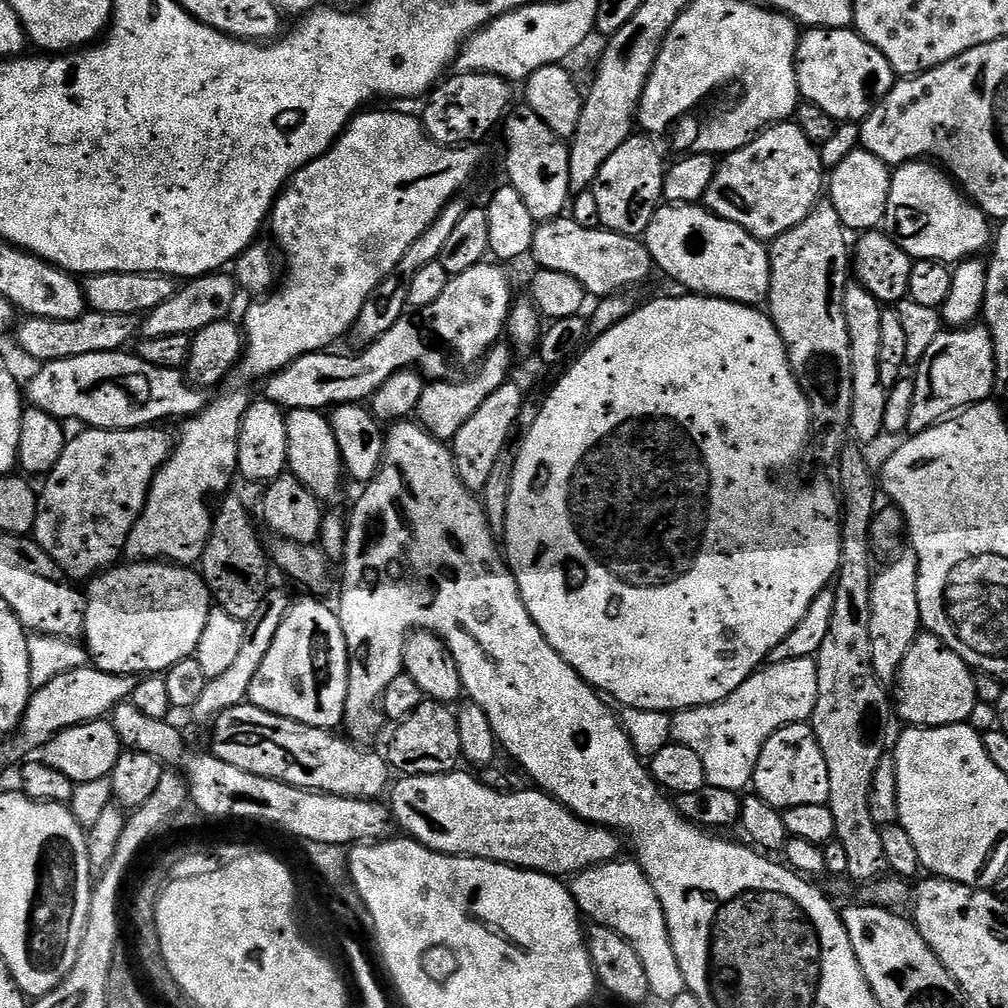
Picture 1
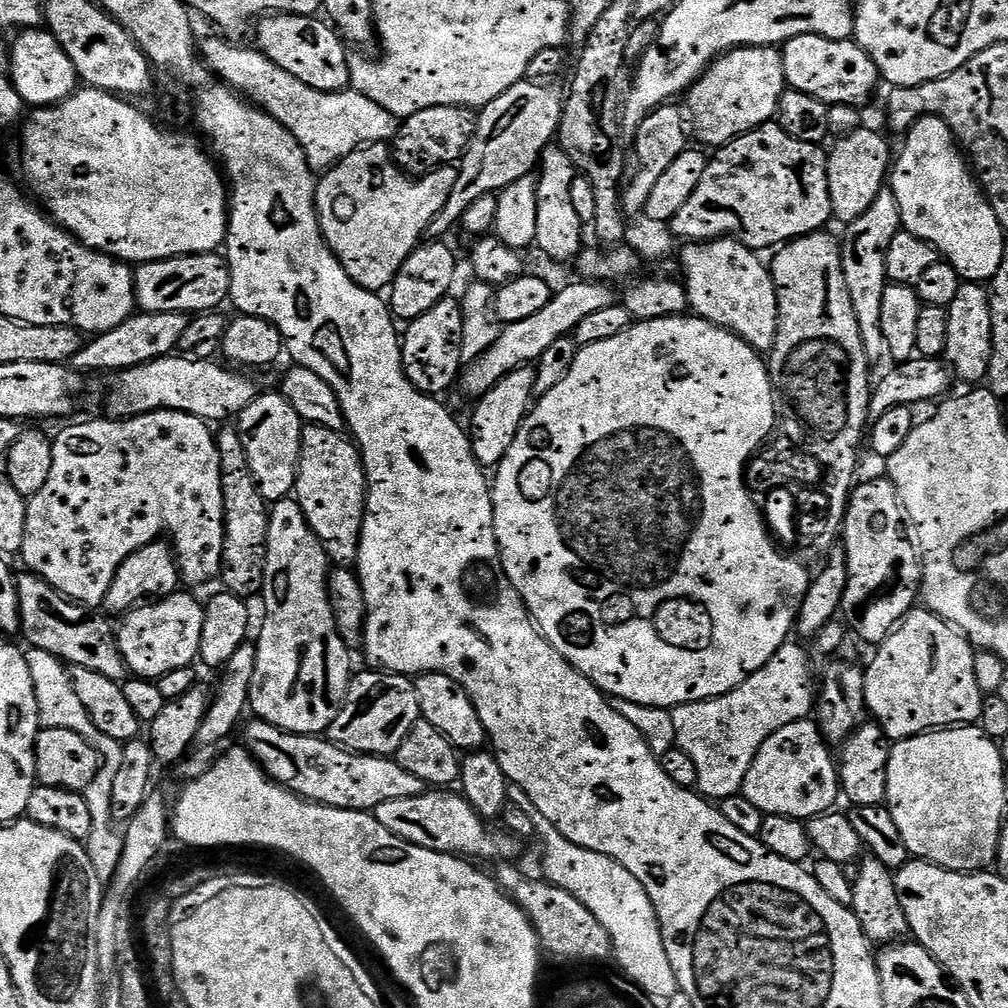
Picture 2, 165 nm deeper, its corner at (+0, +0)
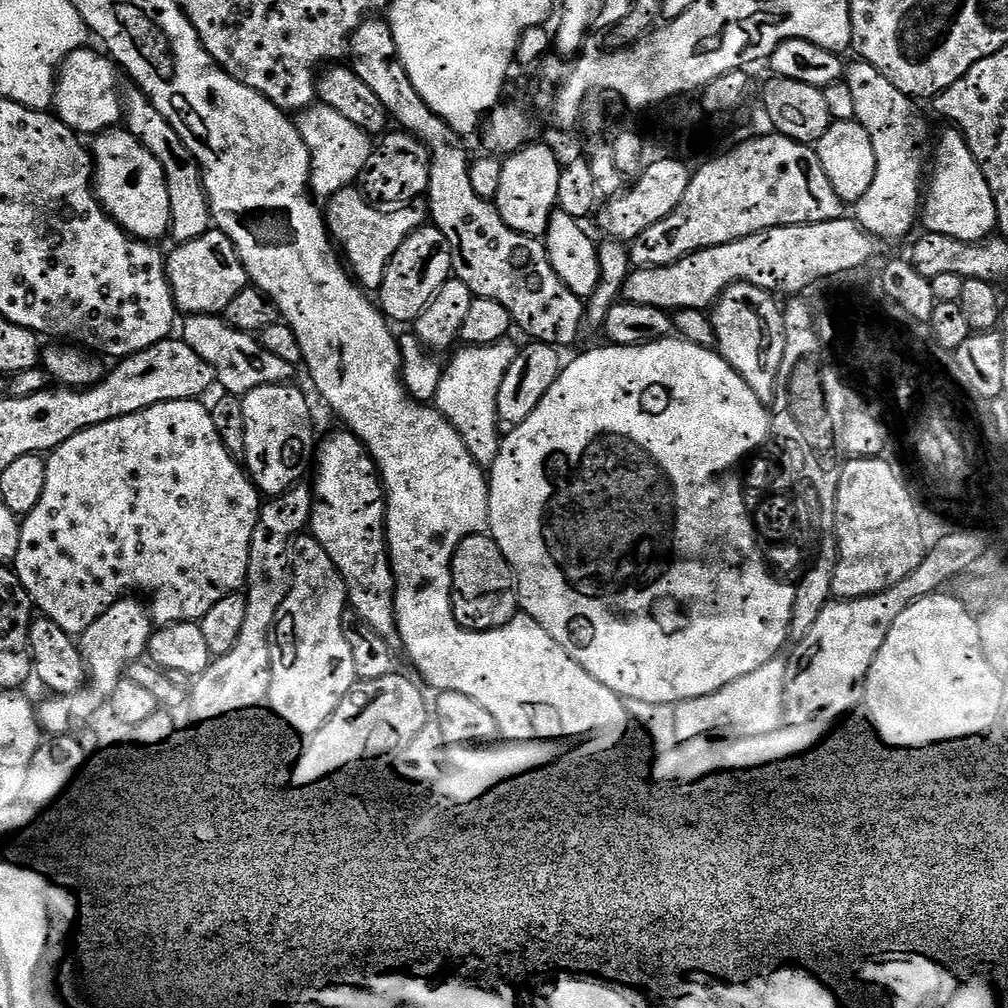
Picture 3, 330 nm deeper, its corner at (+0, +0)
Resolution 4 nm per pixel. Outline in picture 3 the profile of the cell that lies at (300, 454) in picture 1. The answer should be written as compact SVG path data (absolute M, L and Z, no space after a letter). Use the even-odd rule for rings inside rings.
M339 430L328 441L321 443L314 460L314 499L312 502L312 523L310 534L330 554L330 562L342 574L348 587L348 603L359 619L365 620L382 638L391 641L396 631L396 579L392 573L392 559L388 556L386 535L386 493L376 470L376 461L368 453L363 442L352 432Z

